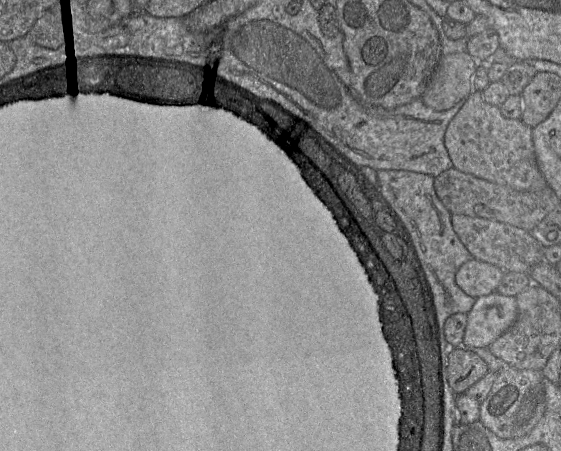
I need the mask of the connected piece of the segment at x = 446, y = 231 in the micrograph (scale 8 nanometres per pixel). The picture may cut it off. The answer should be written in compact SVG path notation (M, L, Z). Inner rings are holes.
M379 170L376 185L409 234L432 296L439 339L442 342L447 318L456 313L468 313L476 298L467 295L456 284L455 276L458 269L471 259L472 255L453 229L452 213L436 194L435 177L408 170Z

